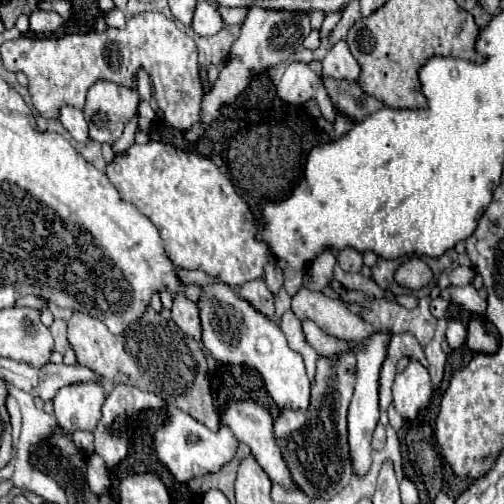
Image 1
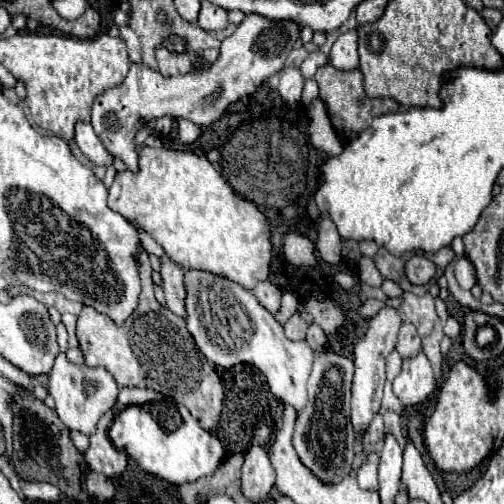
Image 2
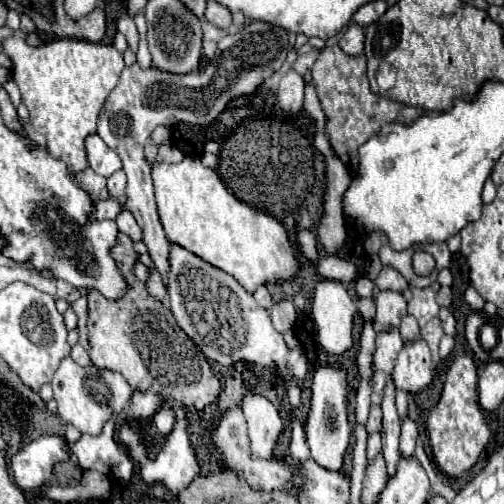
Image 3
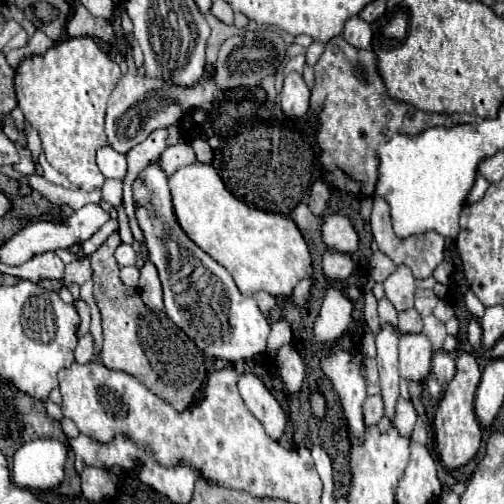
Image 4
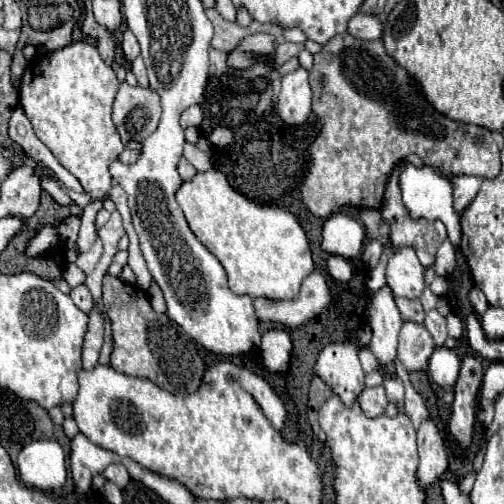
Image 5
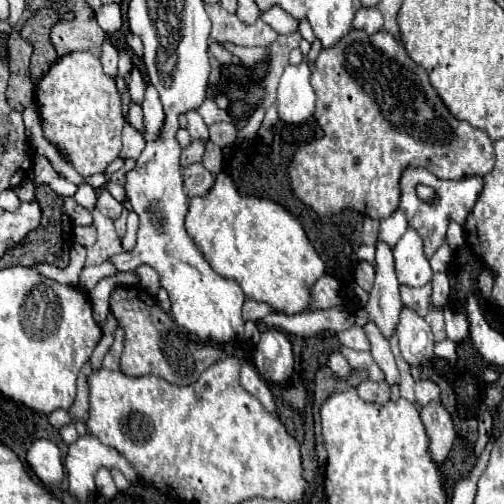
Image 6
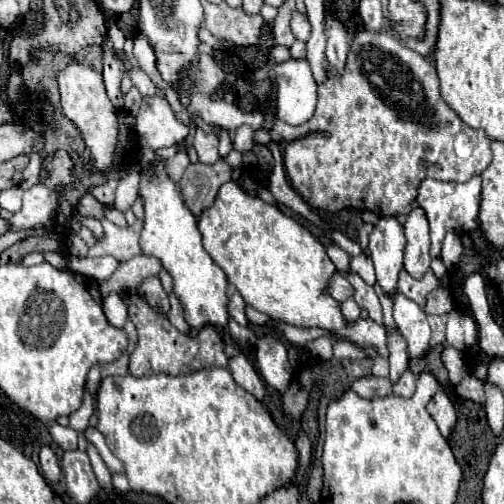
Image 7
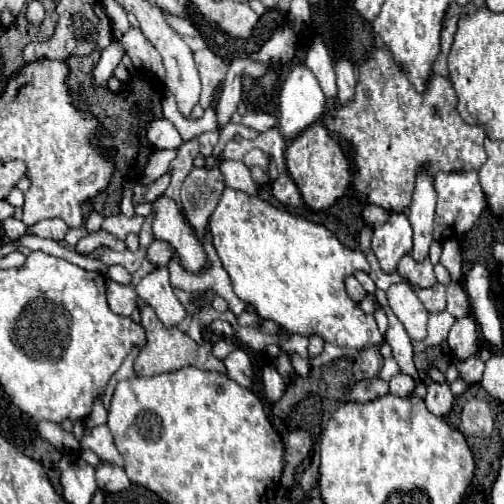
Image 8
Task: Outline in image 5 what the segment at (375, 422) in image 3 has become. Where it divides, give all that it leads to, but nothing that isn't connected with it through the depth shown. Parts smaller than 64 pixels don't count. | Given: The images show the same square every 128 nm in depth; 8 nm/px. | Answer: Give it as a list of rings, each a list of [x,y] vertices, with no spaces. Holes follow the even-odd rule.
[[[374,386],[374,388],[364,388],[358,396],[360,406],[364,408],[366,416],[380,416],[386,410],[386,392],[384,386]]]

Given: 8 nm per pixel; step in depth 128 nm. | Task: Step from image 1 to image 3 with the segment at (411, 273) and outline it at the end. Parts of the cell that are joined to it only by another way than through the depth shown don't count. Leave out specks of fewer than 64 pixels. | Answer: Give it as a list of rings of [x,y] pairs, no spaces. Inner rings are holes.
[[[416,252],[414,254],[414,272],[420,276],[426,276],[434,270],[434,258],[428,252]]]

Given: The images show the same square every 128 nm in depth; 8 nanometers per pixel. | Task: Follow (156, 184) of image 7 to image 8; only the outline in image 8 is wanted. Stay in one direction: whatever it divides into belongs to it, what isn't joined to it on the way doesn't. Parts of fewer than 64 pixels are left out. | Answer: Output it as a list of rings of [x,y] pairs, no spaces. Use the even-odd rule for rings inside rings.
[[[158,198],[154,204],[154,238],[166,240],[172,244],[174,254],[180,258],[180,264],[200,274],[208,268],[208,260],[202,244],[196,240],[190,224],[182,216],[180,208],[170,198]]]

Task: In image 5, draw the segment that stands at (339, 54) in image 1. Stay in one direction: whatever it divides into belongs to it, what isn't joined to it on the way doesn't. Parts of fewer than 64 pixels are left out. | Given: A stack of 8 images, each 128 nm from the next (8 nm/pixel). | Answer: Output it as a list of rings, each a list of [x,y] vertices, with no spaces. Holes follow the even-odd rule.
[[[358,12],[348,24],[348,32],[360,40],[378,40],[378,38],[382,38],[384,28],[382,28],[382,22],[378,20],[378,16]]]

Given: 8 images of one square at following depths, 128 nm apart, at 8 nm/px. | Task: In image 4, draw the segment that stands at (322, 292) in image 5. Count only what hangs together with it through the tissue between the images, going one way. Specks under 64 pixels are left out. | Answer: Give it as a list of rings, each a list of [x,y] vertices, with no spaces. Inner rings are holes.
[[[304,278],[304,280],[300,280],[300,284],[294,288],[294,292],[292,292],[292,296],[290,296],[290,302],[294,302],[296,306],[306,306],[308,304],[308,300],[310,300],[310,292],[312,292],[312,278]],[[258,292],[254,298],[256,298],[256,302],[258,302],[258,306],[260,306],[260,310],[262,310],[264,314],[268,314],[268,312],[278,304],[278,298],[270,296],[268,292]]]

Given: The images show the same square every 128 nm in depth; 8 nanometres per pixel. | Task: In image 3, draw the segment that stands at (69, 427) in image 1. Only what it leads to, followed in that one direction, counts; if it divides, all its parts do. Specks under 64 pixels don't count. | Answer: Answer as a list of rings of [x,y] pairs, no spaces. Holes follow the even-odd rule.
[[[70,356],[64,358],[54,374],[52,380],[54,388],[54,400],[58,402],[58,414],[64,422],[76,426],[80,432],[86,434],[100,434],[102,426],[114,416],[120,414],[134,394],[134,388],[124,380],[122,374],[112,370],[100,370],[94,364],[80,366]]]

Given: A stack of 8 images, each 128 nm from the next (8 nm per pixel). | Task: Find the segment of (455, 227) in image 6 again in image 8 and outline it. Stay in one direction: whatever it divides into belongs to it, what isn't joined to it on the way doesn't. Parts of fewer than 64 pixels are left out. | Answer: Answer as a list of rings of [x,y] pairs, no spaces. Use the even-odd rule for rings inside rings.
[[[446,240],[444,244],[444,252],[442,252],[442,258],[440,262],[448,268],[448,272],[452,274],[452,280],[458,282],[460,276],[462,276],[462,260],[460,260],[460,248],[454,240]]]

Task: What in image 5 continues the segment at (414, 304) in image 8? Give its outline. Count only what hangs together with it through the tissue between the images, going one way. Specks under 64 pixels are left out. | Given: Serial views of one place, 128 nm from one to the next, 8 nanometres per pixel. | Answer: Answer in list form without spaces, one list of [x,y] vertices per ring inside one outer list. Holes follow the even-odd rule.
[[[406,320],[402,324],[400,342],[398,342],[398,360],[406,366],[408,372],[426,370],[434,348],[436,344],[430,332],[422,324],[412,320]]]

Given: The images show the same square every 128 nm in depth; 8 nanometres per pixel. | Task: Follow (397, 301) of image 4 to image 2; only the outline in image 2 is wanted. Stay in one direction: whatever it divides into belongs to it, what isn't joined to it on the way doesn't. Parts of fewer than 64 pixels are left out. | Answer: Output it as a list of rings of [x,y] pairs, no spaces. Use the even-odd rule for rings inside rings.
[[[384,306],[368,324],[368,332],[364,334],[364,338],[354,346],[354,366],[356,366],[356,374],[354,374],[354,384],[352,384],[352,424],[356,434],[366,434],[366,428],[372,420],[372,416],[380,410],[380,400],[382,400],[382,388],[386,382],[386,374],[384,374],[384,360],[386,356],[394,350],[396,346],[396,338],[398,338],[398,328],[400,328],[402,320],[400,314],[396,312],[396,308],[392,306]]]

